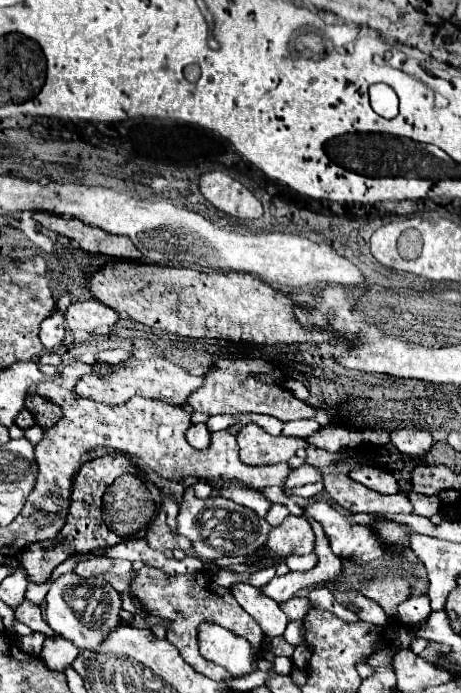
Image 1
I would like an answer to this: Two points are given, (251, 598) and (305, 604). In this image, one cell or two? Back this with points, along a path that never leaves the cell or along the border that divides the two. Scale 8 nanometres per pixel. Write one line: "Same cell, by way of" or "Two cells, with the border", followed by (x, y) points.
Two cells, with the border (279, 604), (279, 607), (289, 616), (290, 621)

